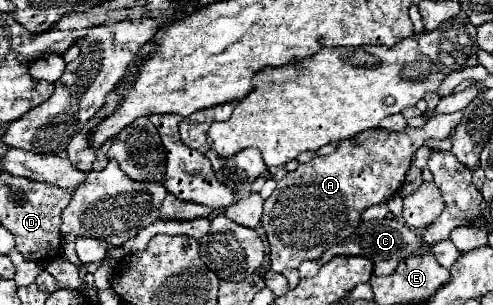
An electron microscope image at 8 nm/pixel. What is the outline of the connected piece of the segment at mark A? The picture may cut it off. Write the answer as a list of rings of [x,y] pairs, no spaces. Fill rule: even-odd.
[[[457,111],[452,115],[436,115],[428,119],[426,125],[420,129],[406,127],[404,131],[398,131],[398,133],[386,131],[386,129],[368,129],[368,131],[358,133],[356,137],[340,141],[334,153],[326,157],[316,155],[312,161],[288,173],[282,181],[278,181],[270,199],[264,201],[262,225],[266,229],[268,243],[270,243],[270,269],[276,273],[282,273],[284,267],[298,269],[302,261],[316,261],[326,249],[346,241],[356,229],[356,225],[360,225],[360,213],[364,209],[368,209],[370,205],[388,201],[398,191],[398,187],[404,183],[406,171],[410,169],[412,155],[428,139],[446,139],[450,131],[460,123],[462,117],[462,111]]]

